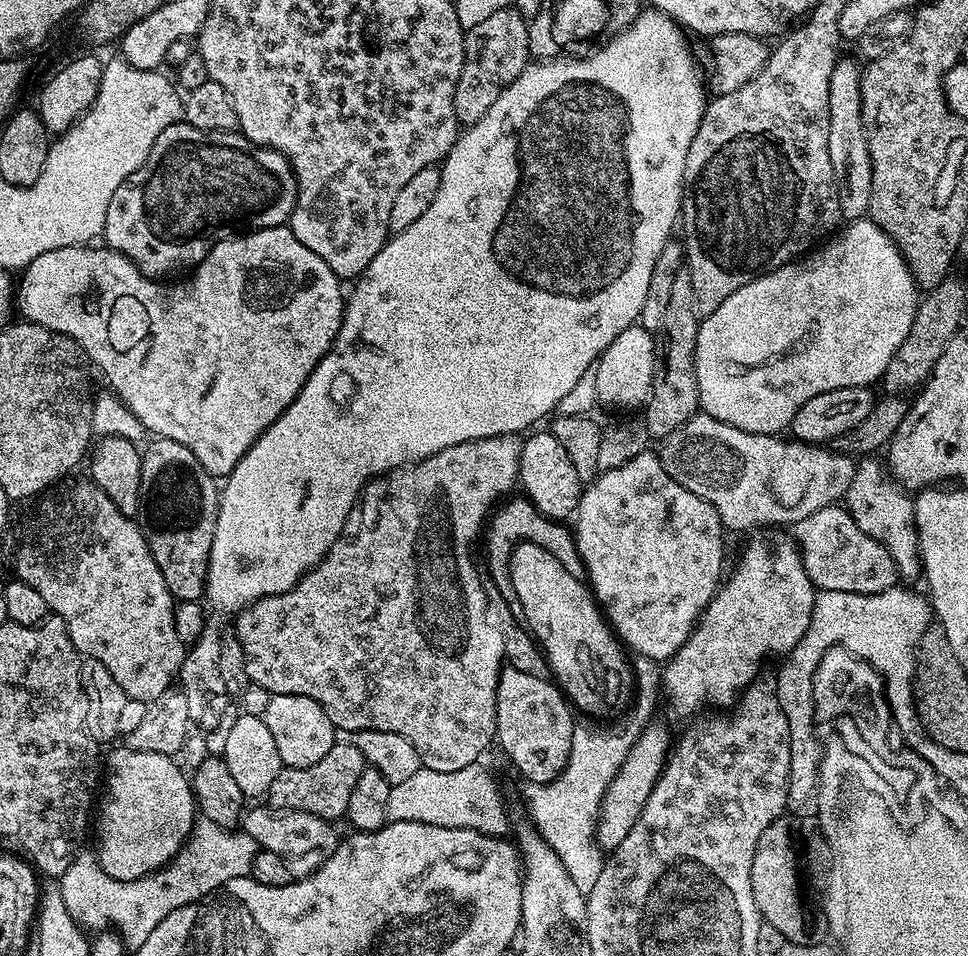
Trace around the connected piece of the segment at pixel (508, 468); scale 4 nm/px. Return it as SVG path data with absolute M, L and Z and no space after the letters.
M516 434L467 440L458 446L446 446L446 450L438 450L438 454L418 464L397 468L379 479L368 481L360 491L356 505L350 510L340 537L334 542L334 546L330 546L319 564L306 573L290 591L277 596L264 596L235 617L234 634L242 642L242 654L246 654L246 674L249 681L265 687L274 696L298 694L314 698L314 702L324 707L330 722L341 733L378 730L402 734L402 738L406 738L406 742L410 742L414 750L418 750L421 765L430 770L463 770L465 766L477 763L481 759L480 755L488 747L493 747L496 739L496 691L505 659L504 635L490 619L490 596L484 593L484 584L472 565L472 543L479 536L481 539L482 529L497 501L507 497L512 487L517 487L521 443L521 437Z

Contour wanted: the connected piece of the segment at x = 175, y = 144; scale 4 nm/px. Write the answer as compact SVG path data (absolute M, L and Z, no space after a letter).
M177 122L166 126L166 130L162 130L162 134L158 134L158 138L154 142L154 146L150 150L150 154L146 158L146 162L142 162L142 166L138 166L138 170L134 170L134 174L130 174L118 186L118 190L114 190L114 198L110 198L110 206L106 206L106 222L102 233L102 240L107 247L112 248L116 252L128 256L133 262L134 267L140 271L143 276L151 276L153 278L164 278L160 276L168 276L171 272L180 272L183 268L187 270L195 269L197 264L201 264L206 258L206 254L215 246L219 240L229 239L233 235L232 220L241 220L248 230L257 228L279 228L287 225L288 220L292 216L292 211L296 205L296 175L292 172L292 163L280 152L274 151L272 148L258 150L254 145L245 138L243 132L233 130L231 132L214 132L206 133L198 130L194 126L190 126L186 122Z

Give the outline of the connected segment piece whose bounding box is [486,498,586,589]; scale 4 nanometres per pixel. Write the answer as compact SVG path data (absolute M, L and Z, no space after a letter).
M508 498L503 503L508 507L508 514L504 514L502 522L504 522L504 528L502 532L496 536L494 544L486 544L486 554L488 554L488 560L497 568L496 580L498 581L501 589L505 588L506 582L508 582L508 564L514 562L516 554L519 552L519 548L533 547L541 548L543 551L548 552L548 556L552 557L552 560L556 560L568 575L572 575L578 582L585 582L586 569L583 562L580 560L580 552L576 548L576 542L571 531L568 532L563 527L563 523L557 522L549 517L544 516L542 513L533 506L532 501L527 498Z

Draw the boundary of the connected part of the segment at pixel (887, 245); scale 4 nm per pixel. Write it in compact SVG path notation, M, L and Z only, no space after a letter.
M861 218L845 223L831 239L821 243L815 250L799 257L795 262L778 266L772 272L766 273L765 276L759 276L746 282L746 286L734 290L734 294L730 294L730 298L726 298L722 302L722 306L718 306L718 310L714 310L714 314L701 319L698 342L696 343L696 373L698 374L698 394L703 415L718 418L718 422L726 422L730 426L734 426L738 430L746 430L750 434L770 436L783 433L783 428L785 431L791 425L794 414L798 414L798 410L802 406L806 406L806 402L810 402L810 398L839 388L862 388L872 382L868 380L879 381L887 366L890 365L890 360L894 358L895 351L906 338L906 334L909 333L911 323L914 322L917 305L916 280L896 243L871 218Z

